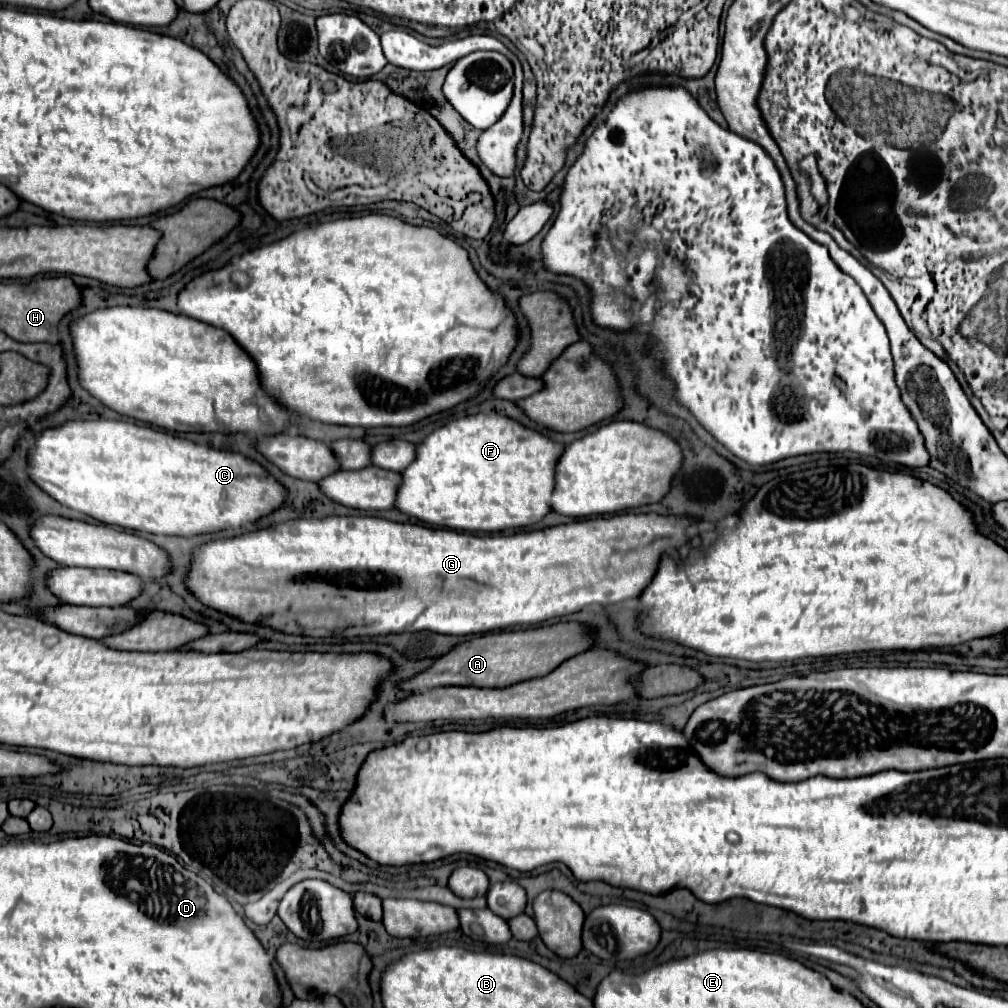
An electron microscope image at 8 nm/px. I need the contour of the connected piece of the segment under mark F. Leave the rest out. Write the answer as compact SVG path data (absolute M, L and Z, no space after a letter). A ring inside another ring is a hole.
M478 413L454 419L448 425L432 431L420 445L416 445L416 459L400 473L402 483L396 491L394 507L400 513L416 517L424 523L456 531L498 533L538 523L550 511L548 499L554 481L552 465L556 463L562 449L564 445L522 427L504 415Z

